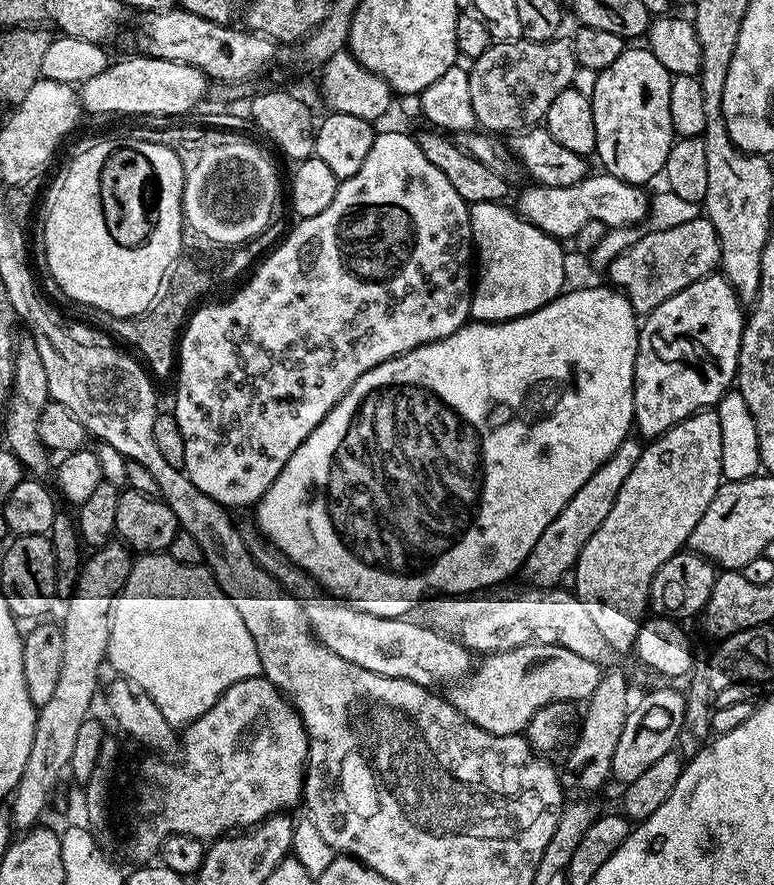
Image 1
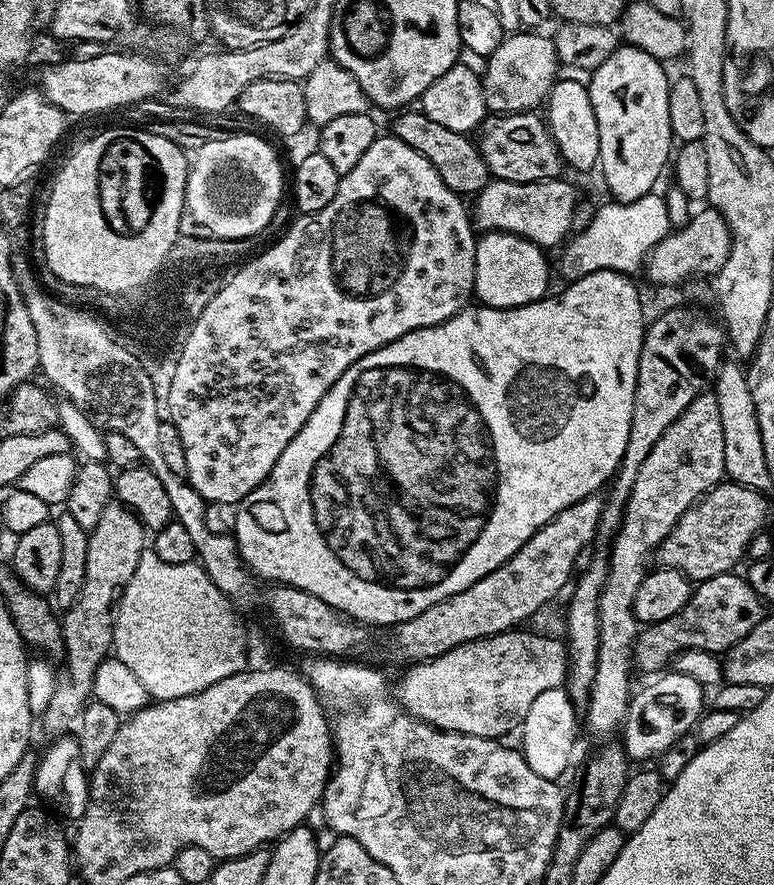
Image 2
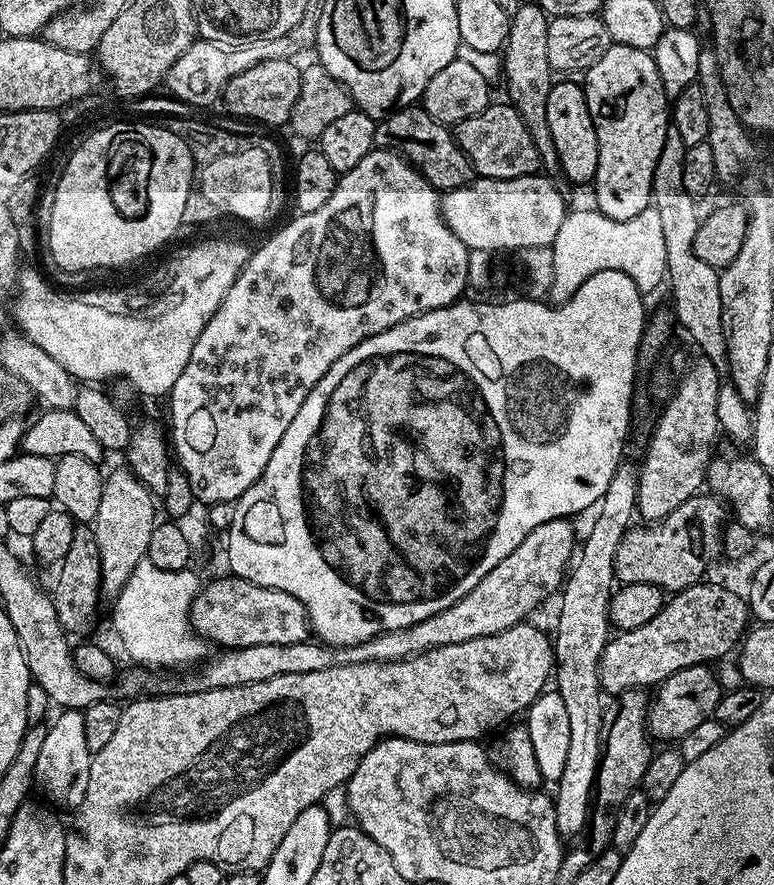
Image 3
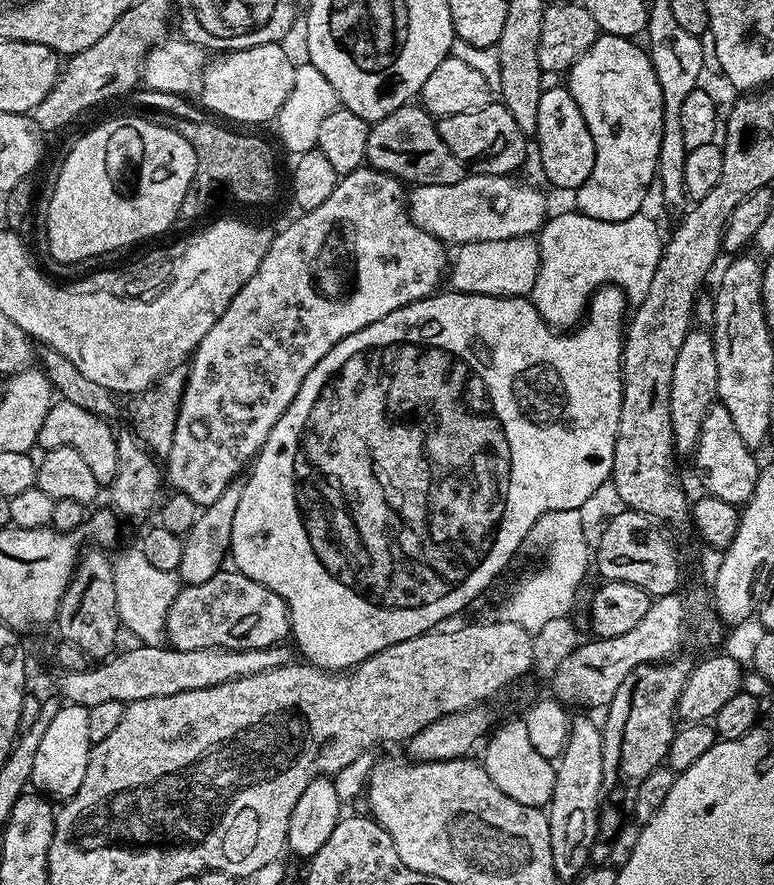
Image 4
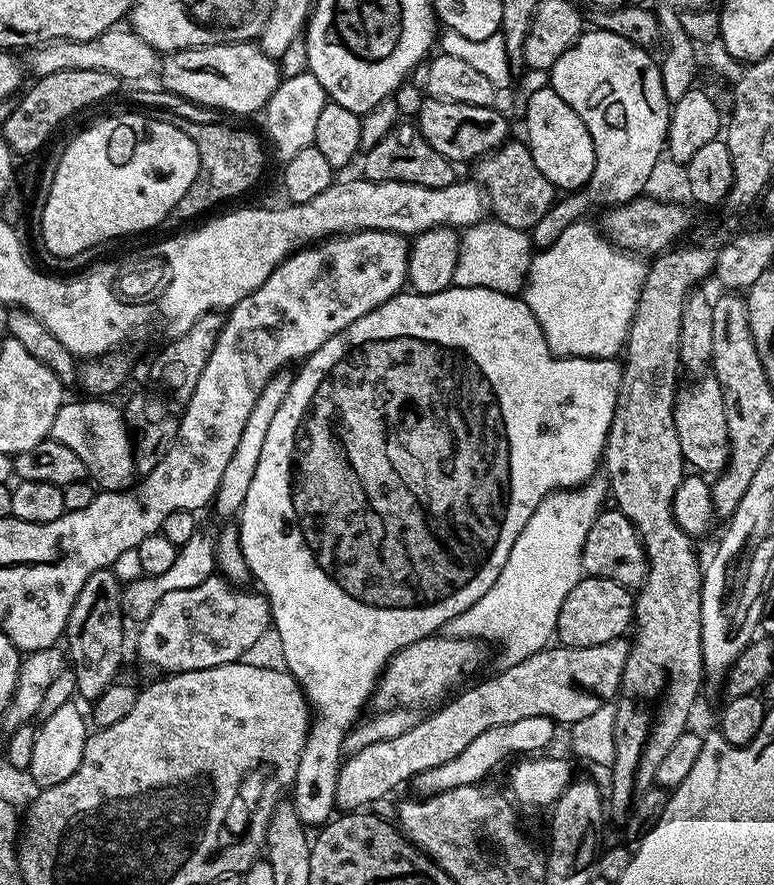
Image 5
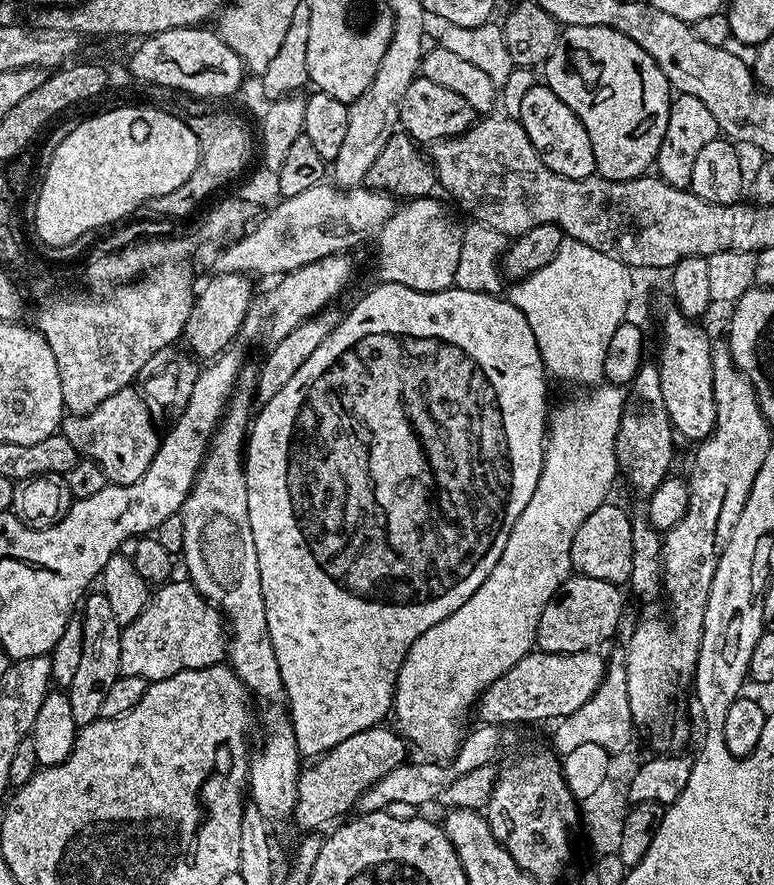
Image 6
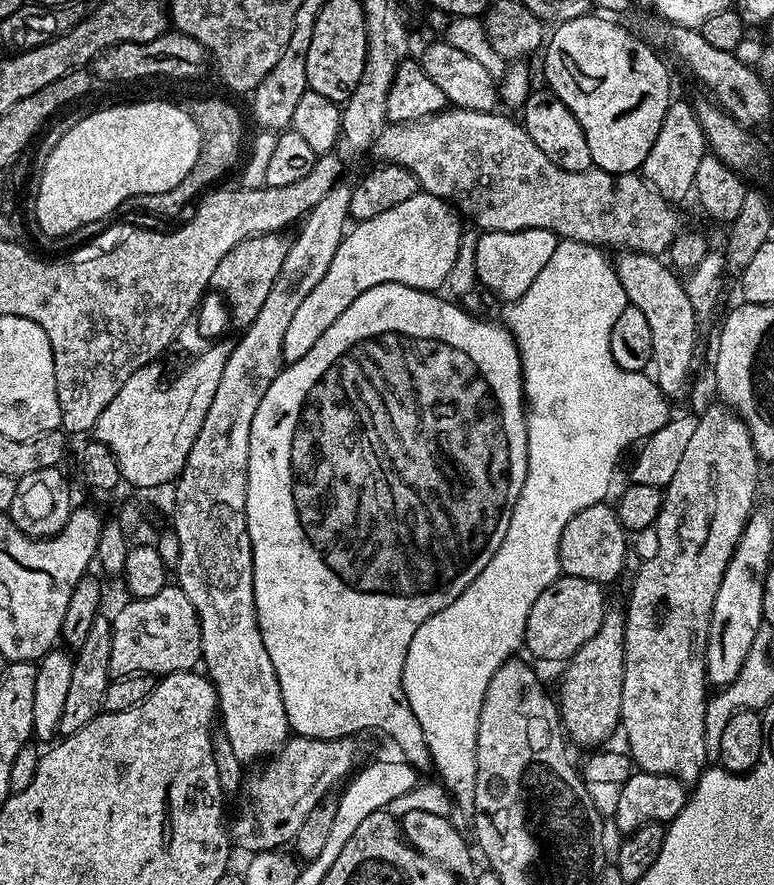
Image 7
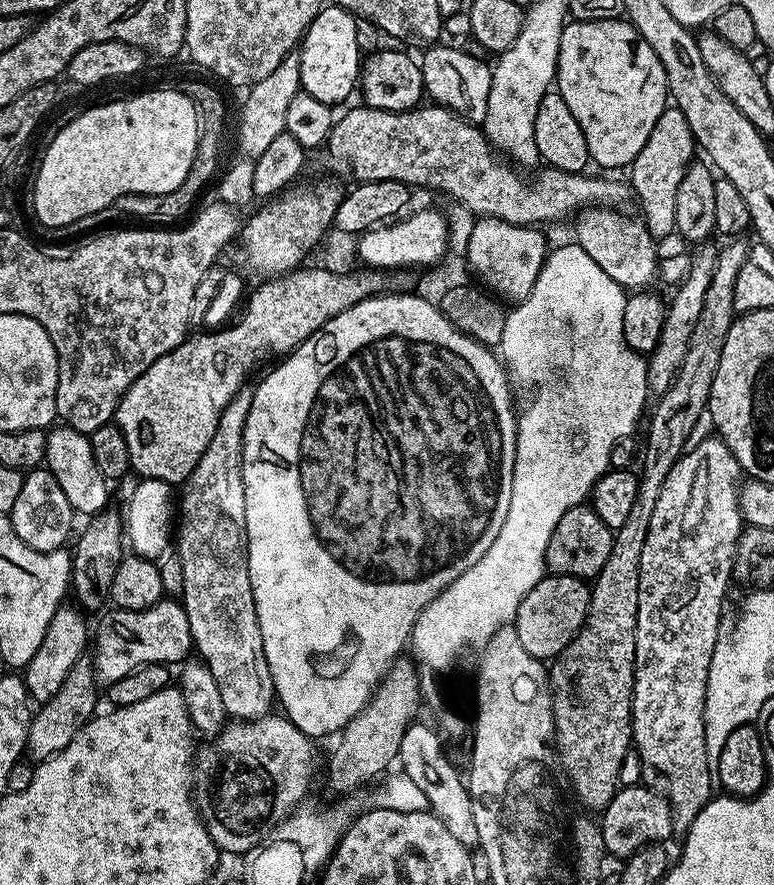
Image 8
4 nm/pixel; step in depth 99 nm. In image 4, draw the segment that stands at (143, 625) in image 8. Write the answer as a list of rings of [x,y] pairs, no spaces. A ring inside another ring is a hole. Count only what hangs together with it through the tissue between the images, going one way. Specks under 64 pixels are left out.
[[[221,570],[207,582],[181,587],[170,614],[166,614],[164,634],[167,643],[178,650],[268,648],[289,639],[288,607],[274,590],[254,582],[254,578]]]

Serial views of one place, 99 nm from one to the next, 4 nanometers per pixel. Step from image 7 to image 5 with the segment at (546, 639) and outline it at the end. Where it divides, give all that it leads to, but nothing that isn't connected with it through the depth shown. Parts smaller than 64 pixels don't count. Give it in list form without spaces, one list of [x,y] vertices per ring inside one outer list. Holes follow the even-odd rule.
[[[585,575],[566,594],[566,602],[562,602],[562,610],[558,610],[555,639],[565,648],[581,648],[582,646],[598,646],[611,644],[613,640],[621,639],[624,631],[631,629],[634,624],[634,596],[624,585]]]

